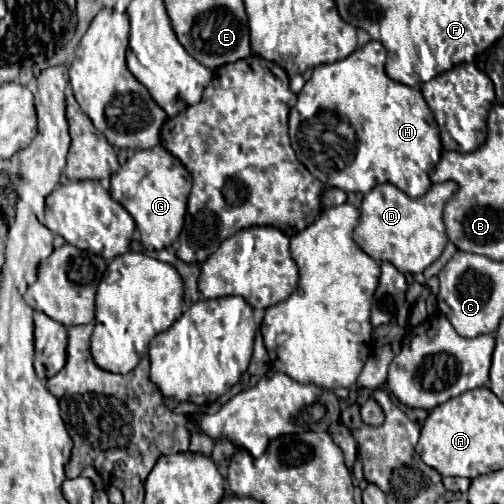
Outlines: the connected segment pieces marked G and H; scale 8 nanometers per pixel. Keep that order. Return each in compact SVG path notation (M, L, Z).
M154 146L150 150L136 150L136 154L128 158L128 162L112 176L110 194L134 218L142 246L148 250L150 244L154 250L162 250L172 246L180 236L190 188L192 176L184 164L180 164L180 160L164 146Z
M370 40L366 46L358 48L354 54L340 62L316 66L312 78L298 94L296 110L302 120L296 136L292 136L290 130L292 148L298 160L310 170L310 174L326 186L334 186L344 192L366 194L376 184L390 182L410 198L420 198L432 186L430 174L434 172L442 154L438 124L420 90L394 82L386 76L384 58L384 46Z

